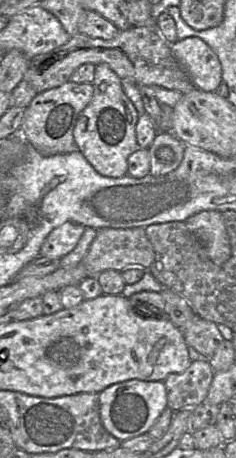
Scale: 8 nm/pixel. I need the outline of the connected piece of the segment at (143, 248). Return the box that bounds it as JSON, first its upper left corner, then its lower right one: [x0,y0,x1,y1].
[82,228,154,277]

